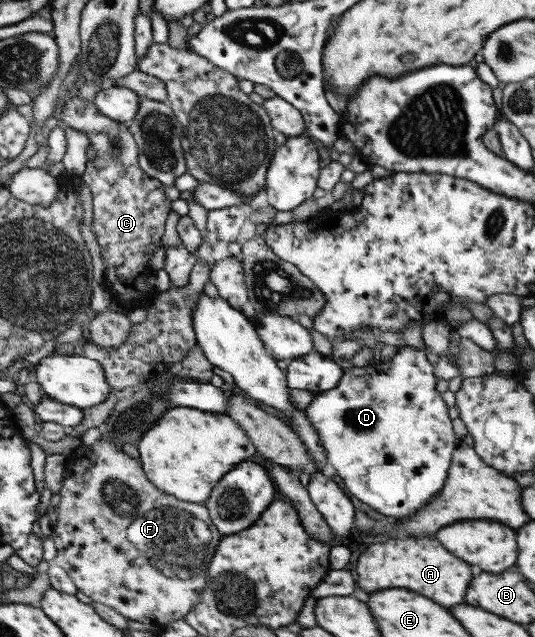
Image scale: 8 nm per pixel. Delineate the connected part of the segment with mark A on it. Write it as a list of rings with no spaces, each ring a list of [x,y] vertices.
[[[396,537],[376,540],[357,555],[358,594],[365,591],[363,597],[381,589],[403,587],[423,597],[431,597],[431,601],[439,601],[439,605],[451,607],[461,603],[471,579],[471,567],[465,561],[453,557],[436,539]]]

